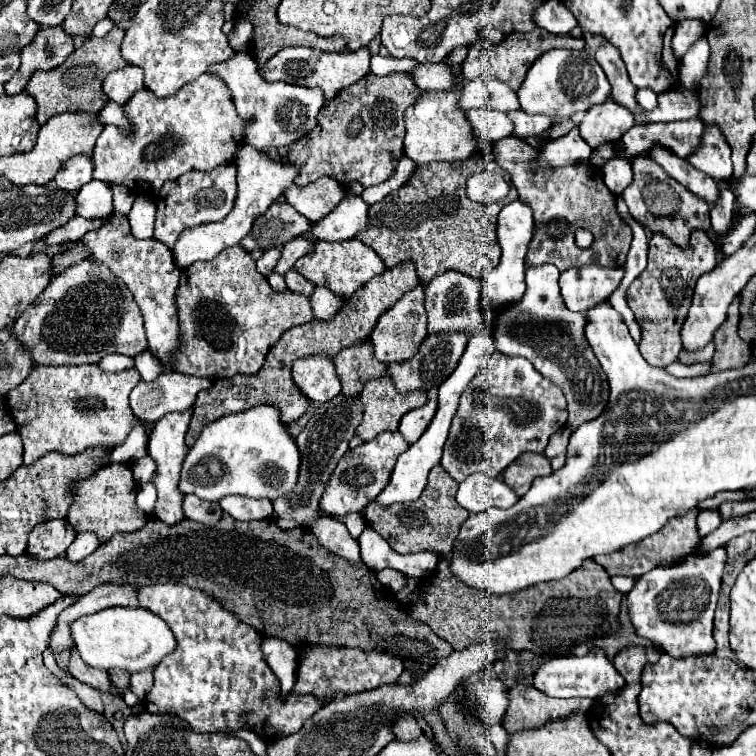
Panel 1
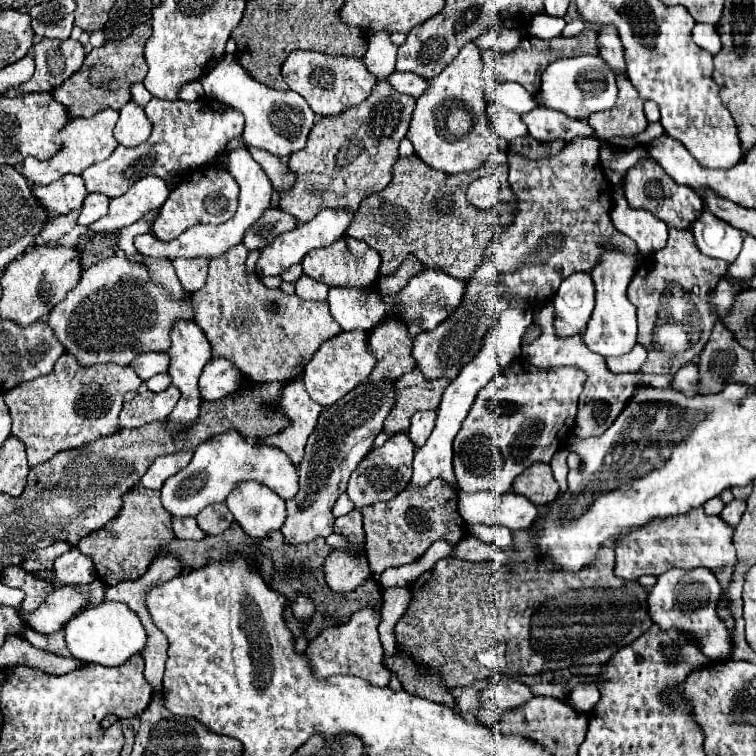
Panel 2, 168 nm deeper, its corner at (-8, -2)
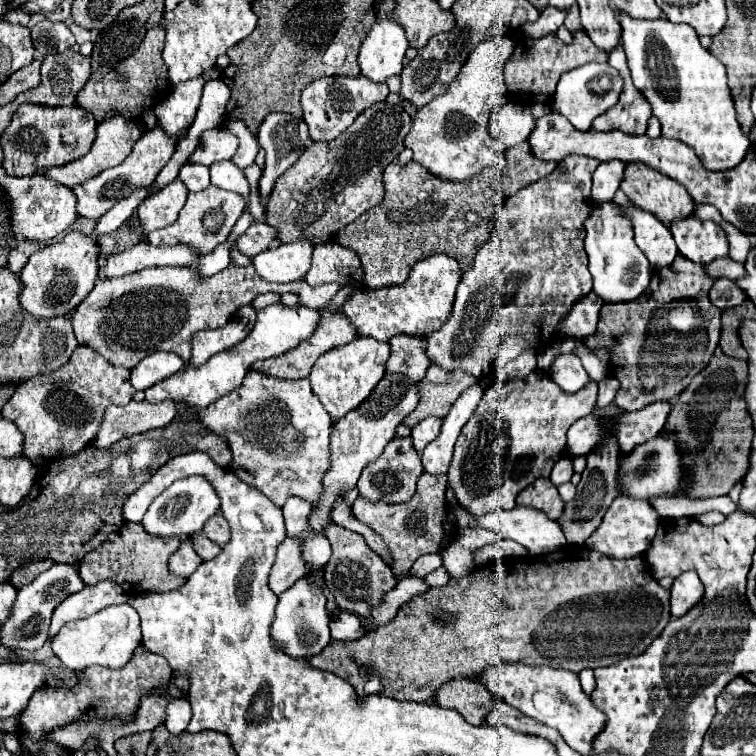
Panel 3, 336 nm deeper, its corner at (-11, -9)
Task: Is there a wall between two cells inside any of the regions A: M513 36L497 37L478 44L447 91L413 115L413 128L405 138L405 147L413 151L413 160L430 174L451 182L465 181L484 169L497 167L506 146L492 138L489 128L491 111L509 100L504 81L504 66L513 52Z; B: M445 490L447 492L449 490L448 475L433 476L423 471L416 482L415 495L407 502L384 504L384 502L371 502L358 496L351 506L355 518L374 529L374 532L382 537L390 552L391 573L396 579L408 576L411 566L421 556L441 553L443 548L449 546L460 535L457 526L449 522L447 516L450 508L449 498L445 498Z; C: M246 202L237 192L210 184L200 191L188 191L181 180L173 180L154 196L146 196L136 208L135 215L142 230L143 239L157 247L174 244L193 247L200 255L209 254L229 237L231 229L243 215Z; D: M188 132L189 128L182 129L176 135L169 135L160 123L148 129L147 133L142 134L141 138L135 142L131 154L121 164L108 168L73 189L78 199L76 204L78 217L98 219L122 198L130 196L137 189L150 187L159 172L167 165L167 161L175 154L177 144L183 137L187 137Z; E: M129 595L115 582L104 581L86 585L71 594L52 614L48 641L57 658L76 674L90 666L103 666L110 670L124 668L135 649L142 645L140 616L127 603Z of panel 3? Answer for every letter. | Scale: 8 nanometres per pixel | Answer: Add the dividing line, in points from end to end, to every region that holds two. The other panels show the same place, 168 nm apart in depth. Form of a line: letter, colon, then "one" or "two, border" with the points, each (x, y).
A: one
B: one
C: two, border (188, 191), (176, 219), (165, 227), (154, 229), (143, 238)
D: one
E: two, border (125, 603), (112, 604), (103, 607), (94, 614), (71, 620), (50, 641)

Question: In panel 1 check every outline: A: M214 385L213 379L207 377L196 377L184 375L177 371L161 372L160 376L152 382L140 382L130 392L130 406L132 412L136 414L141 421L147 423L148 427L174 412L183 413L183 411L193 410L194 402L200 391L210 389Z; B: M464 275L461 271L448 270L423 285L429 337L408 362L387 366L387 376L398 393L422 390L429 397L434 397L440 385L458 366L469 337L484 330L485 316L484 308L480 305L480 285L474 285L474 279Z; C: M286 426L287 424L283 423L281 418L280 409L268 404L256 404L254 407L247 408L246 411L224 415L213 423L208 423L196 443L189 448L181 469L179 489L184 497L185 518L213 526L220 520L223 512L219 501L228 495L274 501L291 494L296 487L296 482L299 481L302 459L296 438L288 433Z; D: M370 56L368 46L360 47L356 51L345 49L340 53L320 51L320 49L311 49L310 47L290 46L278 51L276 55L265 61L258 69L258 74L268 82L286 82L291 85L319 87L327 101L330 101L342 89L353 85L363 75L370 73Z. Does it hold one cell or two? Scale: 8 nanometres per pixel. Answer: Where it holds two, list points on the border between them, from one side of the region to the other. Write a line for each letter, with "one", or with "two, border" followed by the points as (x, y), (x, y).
A: one
B: two, border (429, 334), (459, 331), (468, 337)
C: two, border (183, 495), (193, 493), (203, 500), (218, 502)
D: one

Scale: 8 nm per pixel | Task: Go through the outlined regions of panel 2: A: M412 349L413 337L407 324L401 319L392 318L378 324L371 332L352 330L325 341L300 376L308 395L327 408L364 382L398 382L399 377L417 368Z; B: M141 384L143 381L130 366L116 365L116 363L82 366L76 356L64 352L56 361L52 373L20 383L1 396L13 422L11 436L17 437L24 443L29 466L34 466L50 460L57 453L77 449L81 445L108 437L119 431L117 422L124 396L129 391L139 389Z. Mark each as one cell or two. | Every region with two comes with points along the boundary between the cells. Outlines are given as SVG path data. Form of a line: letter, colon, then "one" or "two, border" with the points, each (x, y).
A: two, border (369, 332), (368, 349), (374, 356), (375, 364), (368, 375), (368, 380)
B: one

